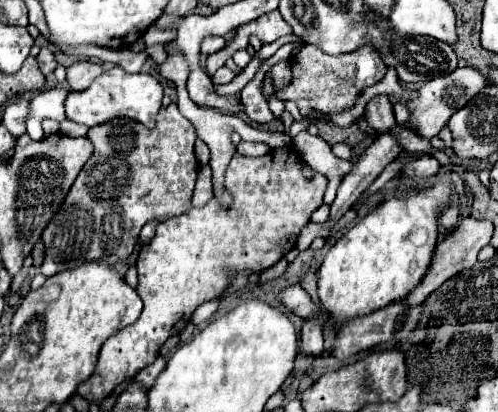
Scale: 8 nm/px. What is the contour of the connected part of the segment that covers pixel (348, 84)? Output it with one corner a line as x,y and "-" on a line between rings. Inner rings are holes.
365,43
349,53
327,55
317,45
305,45
293,59
291,59
293,81
287,89
277,91
279,99
291,99
297,103
301,115
305,117
311,109
321,113
339,113
353,105
357,93
377,81
383,79
387,67
381,61
381,53
373,49
373,43

